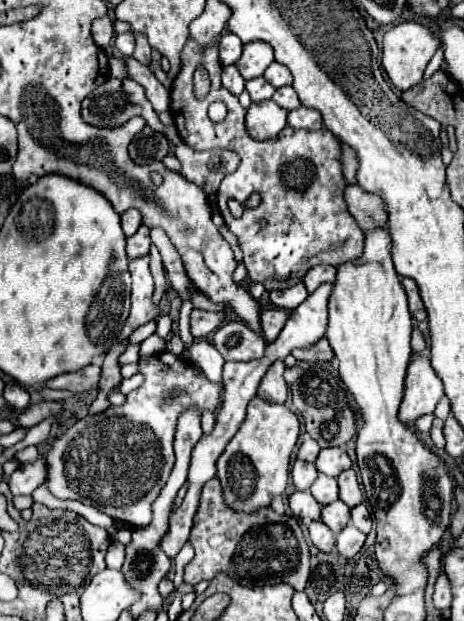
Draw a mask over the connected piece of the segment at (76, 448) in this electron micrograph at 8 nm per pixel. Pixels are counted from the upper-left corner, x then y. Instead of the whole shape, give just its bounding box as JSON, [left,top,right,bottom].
[43,351,223,527]

